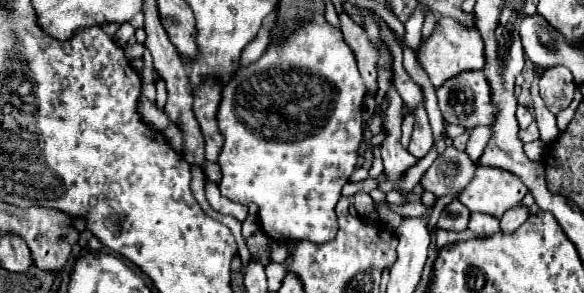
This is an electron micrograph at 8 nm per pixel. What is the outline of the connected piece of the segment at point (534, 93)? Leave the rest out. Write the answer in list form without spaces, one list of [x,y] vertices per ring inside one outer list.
[[[535,75],[535,81],[531,85],[531,99],[533,99],[533,109],[535,109],[535,121],[537,121],[537,127],[539,127],[539,133],[541,133],[541,141],[549,143],[549,141],[553,141],[559,135],[559,129],[555,125],[555,115],[547,111],[543,99],[539,97],[537,83],[539,83],[539,75]]]

